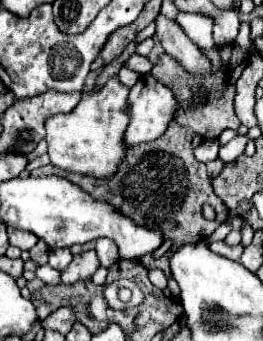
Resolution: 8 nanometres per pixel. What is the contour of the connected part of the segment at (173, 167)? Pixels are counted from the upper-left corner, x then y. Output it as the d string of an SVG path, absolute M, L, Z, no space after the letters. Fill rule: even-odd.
M171 122L171 126L167 128L167 132L161 138L147 142L147 144L131 146L127 150L127 158L123 160L115 178L111 178L111 180L97 180L97 178L73 174L73 172L63 172L59 168L53 168L51 164L33 170L31 176L51 176L51 174L63 176L69 182L79 184L79 188L89 192L95 200L107 200L109 204L119 208L119 212L123 216L129 216L133 222L137 222L141 226L161 228L167 222L177 222L179 230L175 230L175 234L163 234L163 240L171 240L171 248L161 258L155 258L153 254L145 254L141 258L141 264L167 270L171 250L177 250L179 244L183 246L189 242L201 242L203 238L211 236L229 214L229 210L223 206L223 202L215 196L215 192L211 188L205 164L195 160L195 156L193 156L193 150L197 144L199 144L199 138L191 128ZM207 202L211 202L213 208L217 210L215 222L207 222L201 214L201 208Z

